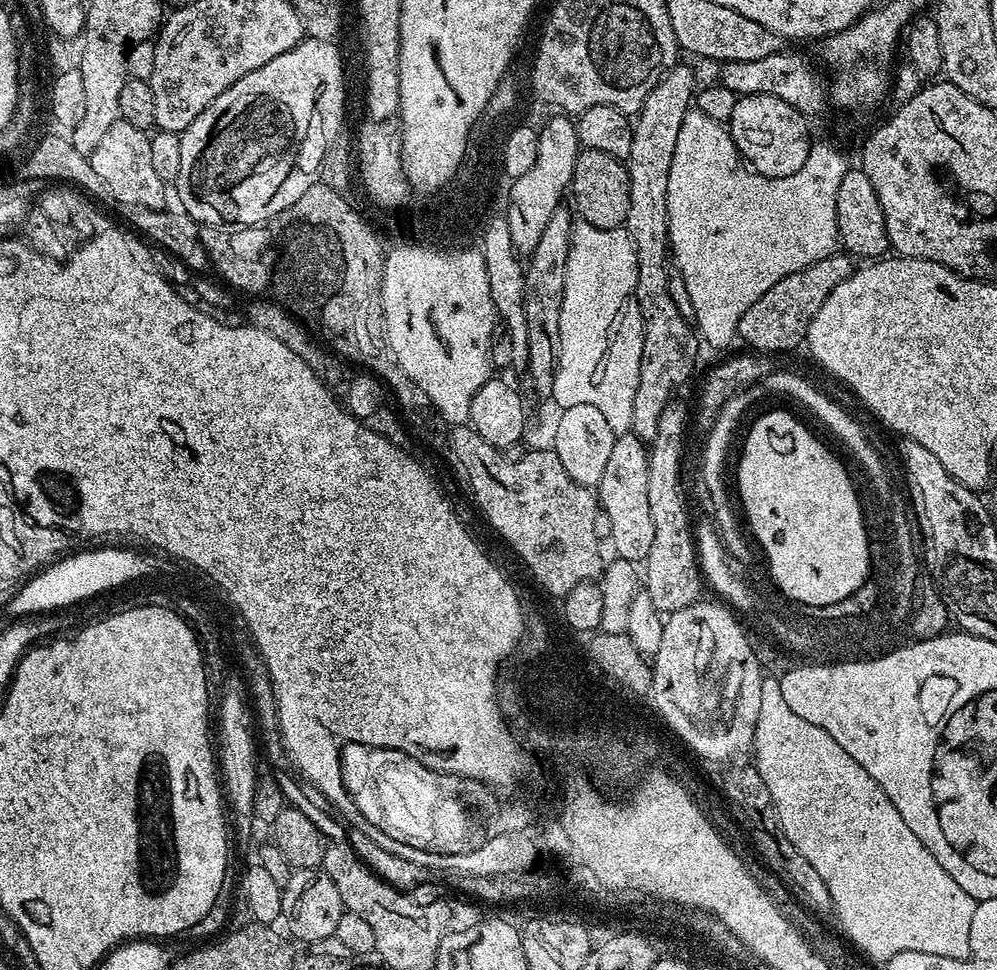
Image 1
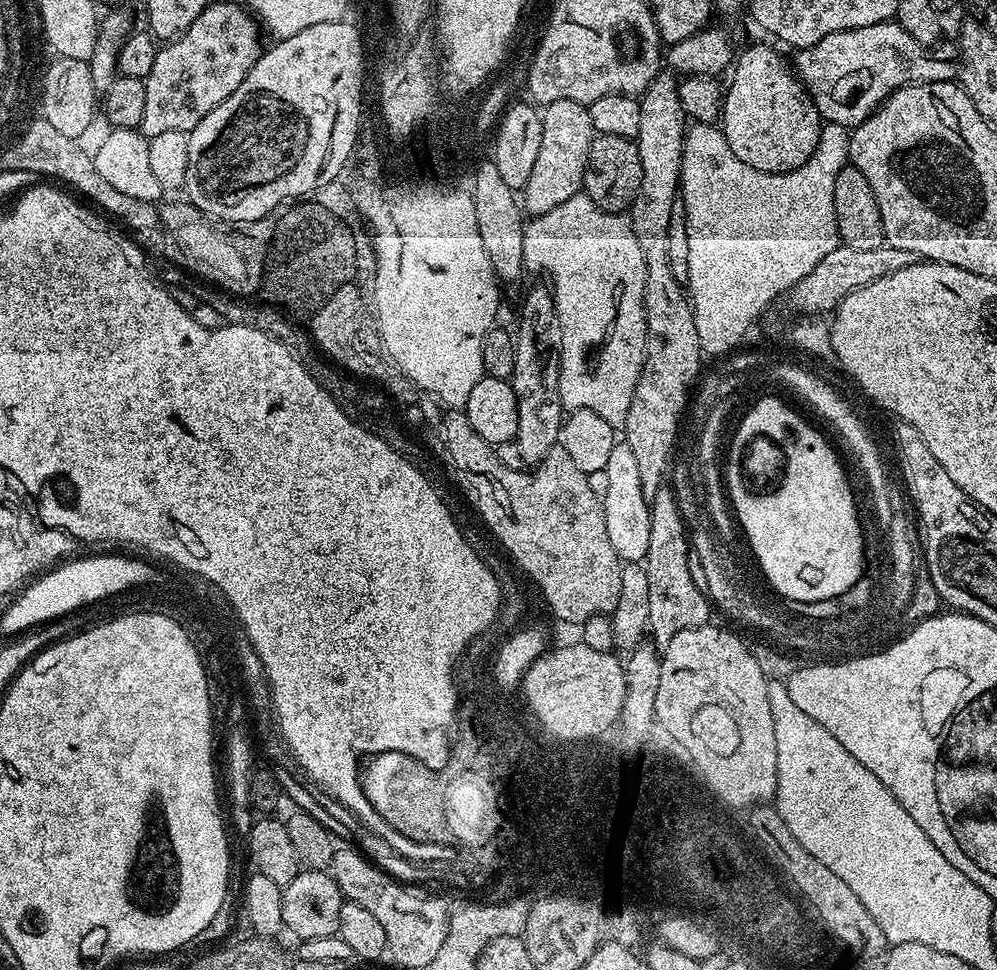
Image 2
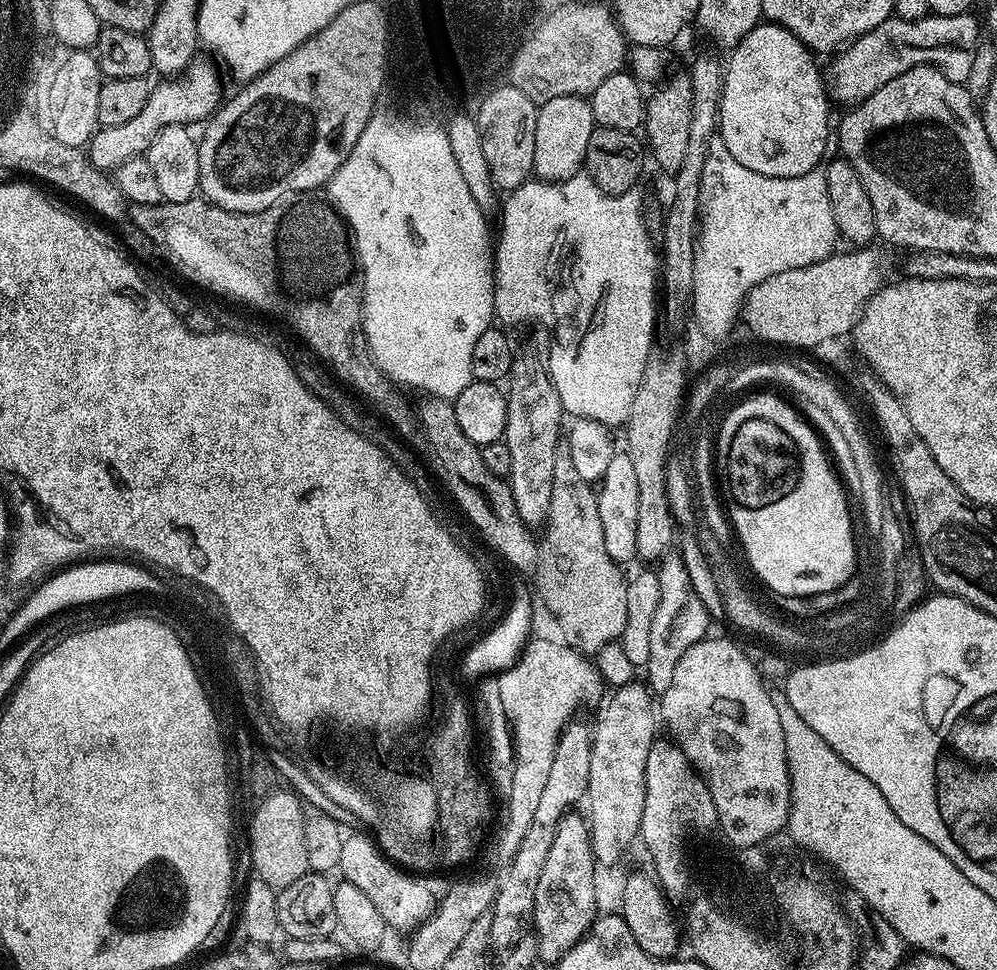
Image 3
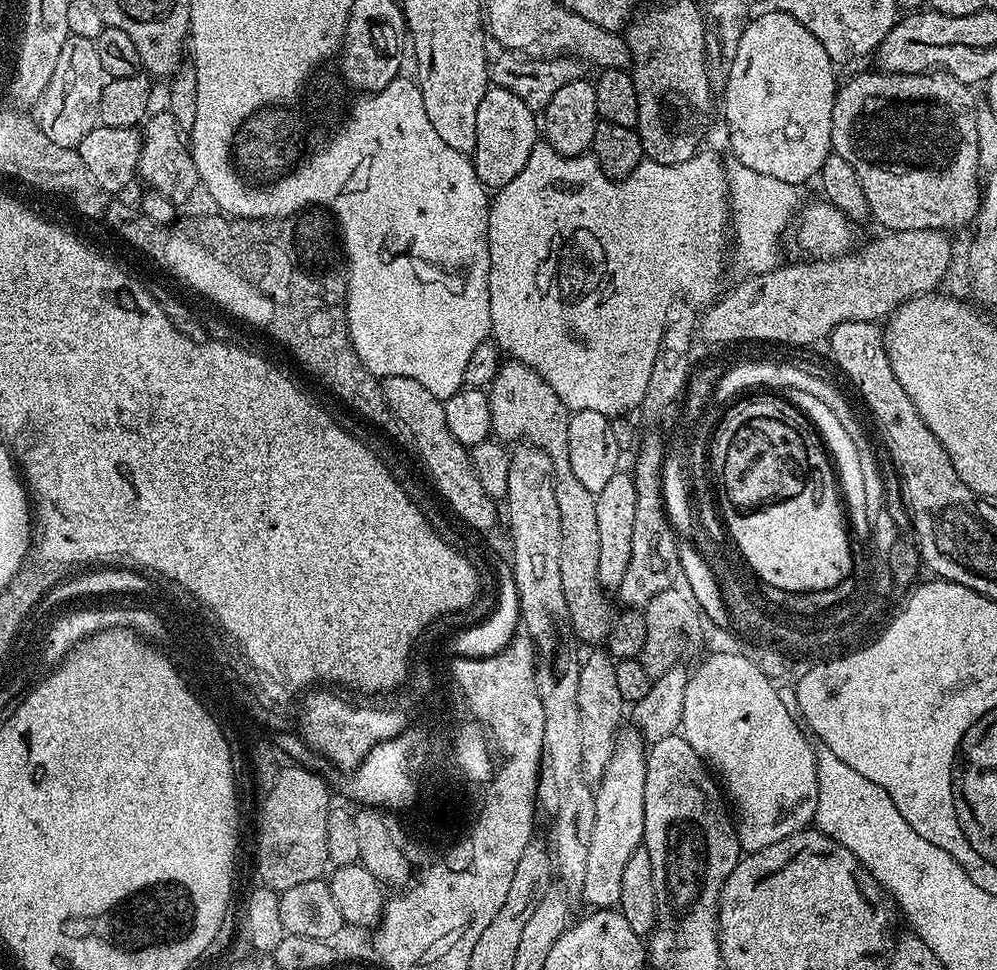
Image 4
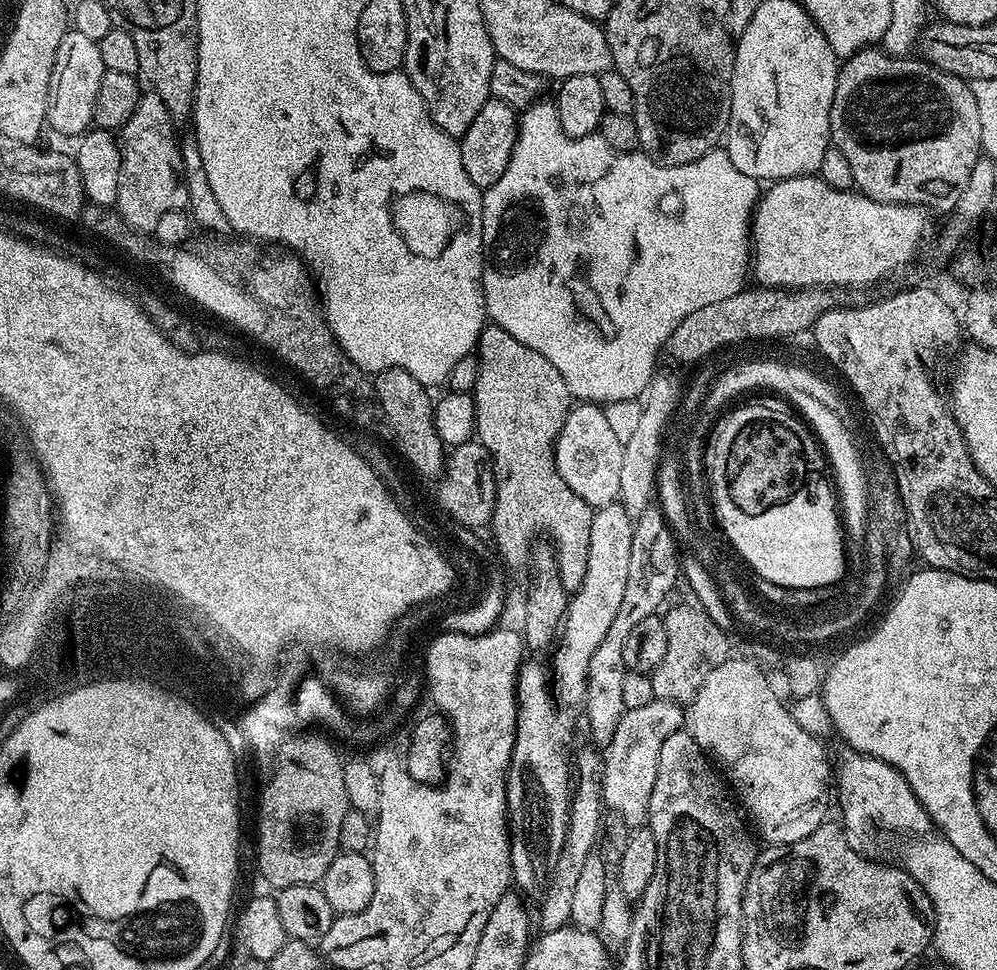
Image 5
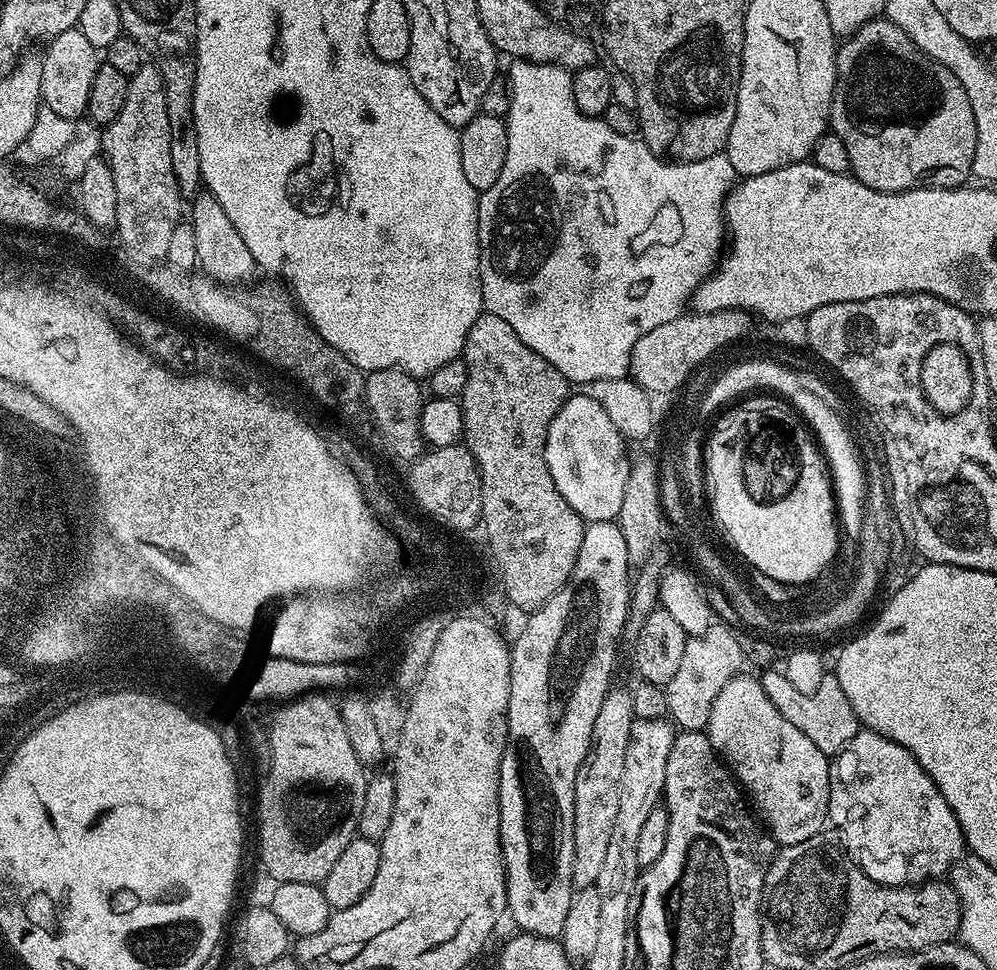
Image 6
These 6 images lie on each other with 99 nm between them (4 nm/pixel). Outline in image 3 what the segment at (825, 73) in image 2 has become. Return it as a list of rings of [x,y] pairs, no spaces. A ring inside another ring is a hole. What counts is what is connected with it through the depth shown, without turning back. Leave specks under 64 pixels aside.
[[[963,12],[957,16],[929,14],[920,20],[890,18],[878,26],[874,26],[874,30],[857,36],[855,40],[839,49],[831,57],[831,60],[833,59],[832,65],[826,68],[828,95],[835,103],[837,100],[838,103],[844,104],[843,106],[855,106],[861,104],[866,98],[870,98],[870,94],[874,94],[874,90],[882,90],[882,86],[886,86],[886,82],[890,82],[890,78],[898,78],[898,74],[906,74],[906,70],[923,64],[930,64],[934,68],[939,68],[942,74],[946,74],[946,78],[950,78],[950,82],[964,84],[970,74],[976,48],[981,39],[980,24],[968,12]]]

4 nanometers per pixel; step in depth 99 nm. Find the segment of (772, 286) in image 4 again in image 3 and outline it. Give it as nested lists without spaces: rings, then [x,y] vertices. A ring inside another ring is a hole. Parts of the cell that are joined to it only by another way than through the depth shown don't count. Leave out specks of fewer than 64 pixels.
[[[856,246],[851,250],[852,252],[837,251],[831,256],[827,256],[822,262],[814,262],[810,266],[802,266],[798,270],[786,270],[782,274],[776,274],[770,278],[763,280],[748,291],[748,297],[744,300],[744,307],[742,309],[742,319],[749,324],[749,330],[756,329],[761,336],[770,336],[774,340],[789,339],[798,344],[812,344],[815,348],[818,346],[820,340],[827,342],[828,338],[844,338],[849,335],[849,332],[855,326],[857,317],[864,313],[864,307],[868,304],[868,300],[873,294],[882,287],[882,279],[880,280],[880,252],[876,246]]]

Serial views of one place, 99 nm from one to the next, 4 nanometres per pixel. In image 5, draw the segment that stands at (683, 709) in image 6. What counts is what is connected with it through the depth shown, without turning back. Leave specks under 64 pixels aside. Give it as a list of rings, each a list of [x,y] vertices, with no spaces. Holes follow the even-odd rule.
[[[676,604],[672,609],[670,608],[663,613],[665,616],[662,642],[666,646],[666,654],[650,673],[654,697],[658,700],[669,700],[681,706],[688,706],[698,694],[710,670],[722,666],[722,662],[729,660],[730,636],[727,631],[716,626],[699,606],[691,608],[688,604]]]

